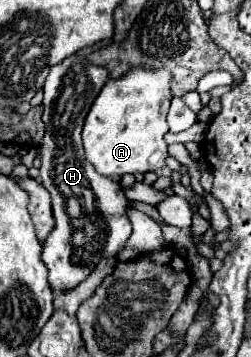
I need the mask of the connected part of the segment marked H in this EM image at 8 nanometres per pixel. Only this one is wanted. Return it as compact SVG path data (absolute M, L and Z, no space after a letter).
M71 55L61 61L61 65L55 65L43 85L45 97L43 97L43 123L47 127L47 133L41 141L43 153L41 153L41 169L39 169L39 181L41 185L51 193L53 203L53 215L55 215L55 229L43 243L43 261L49 267L49 285L53 291L69 291L75 289L81 281L87 279L87 275L93 271L97 261L101 259L101 253L117 253L125 247L129 235L131 235L131 221L127 219L125 211L129 207L129 199L123 195L117 181L99 175L93 165L85 159L83 143L81 143L81 127L85 121L85 115L89 113L95 97L99 95L101 87L105 85L109 73L105 67L91 65L81 55Z

